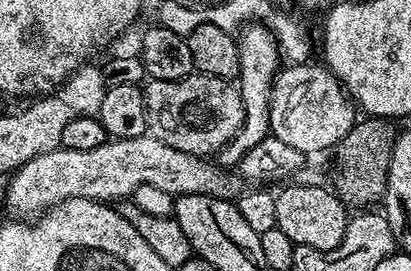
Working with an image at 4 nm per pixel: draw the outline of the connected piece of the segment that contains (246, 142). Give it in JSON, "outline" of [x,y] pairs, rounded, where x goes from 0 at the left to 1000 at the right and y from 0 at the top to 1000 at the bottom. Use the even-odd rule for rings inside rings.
{"outline":[[[606,89],[579,137],[584,173],[579,325],[584,362],[594,384],[594,465],[584,472],[579,498],[569,498],[569,513],[560,513],[560,528],[550,528],[535,546],[530,594],[545,616],[582,613],[589,572],[599,572],[599,557],[608,557],[608,542],[620,542],[628,528],[637,528],[637,513],[657,502],[652,472],[652,384],[657,380],[657,351],[662,347],[662,299],[684,251],[686,207],[659,103],[642,96],[640,107],[633,92],[640,89]]]}

